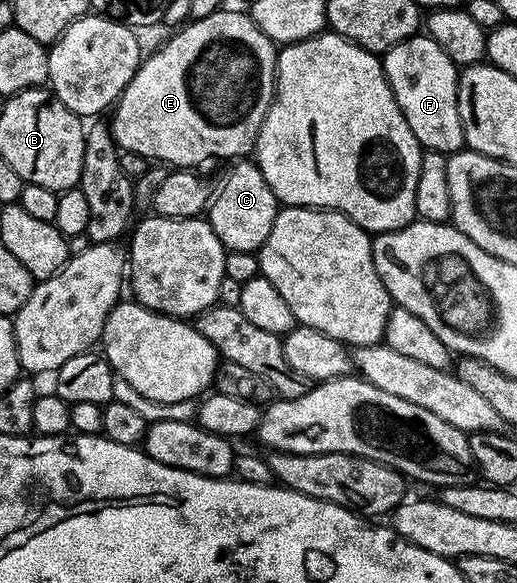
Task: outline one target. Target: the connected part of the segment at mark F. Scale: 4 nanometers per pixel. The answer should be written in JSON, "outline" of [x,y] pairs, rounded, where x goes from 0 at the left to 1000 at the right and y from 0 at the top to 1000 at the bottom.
{"outline":[[[805,60],[787,70],[762,77],[739,93],[741,120],[749,139],[756,144],[760,163],[768,170],[768,184],[783,197],[783,211],[791,211],[791,225],[810,240],[820,257],[838,262],[870,266],[897,254],[896,220],[884,190],[884,125],[872,118],[809,118],[803,111],[874,110],[868,94],[845,81],[836,63]]]}

